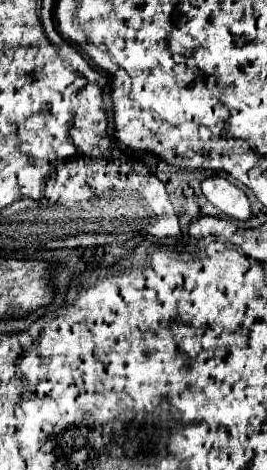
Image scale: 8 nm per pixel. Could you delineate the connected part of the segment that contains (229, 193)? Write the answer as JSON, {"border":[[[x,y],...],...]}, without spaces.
{"border":[[[210,176],[202,182],[202,192],[204,196],[222,212],[238,218],[238,220],[248,220],[250,218],[250,202],[248,196],[234,186],[232,182],[228,182],[222,176]]]}

